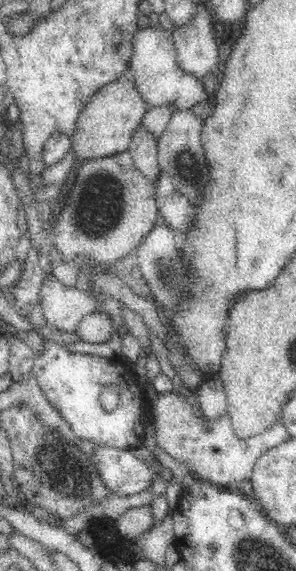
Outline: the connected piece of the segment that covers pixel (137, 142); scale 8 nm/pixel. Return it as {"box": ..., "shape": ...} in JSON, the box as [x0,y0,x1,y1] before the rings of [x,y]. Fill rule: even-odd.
{"box":[128,125,162,184],"shape":[[[139,125],[131,137],[128,150],[132,156],[134,166],[150,181],[155,184],[162,171],[158,163],[157,140],[149,133],[144,125]]]}

